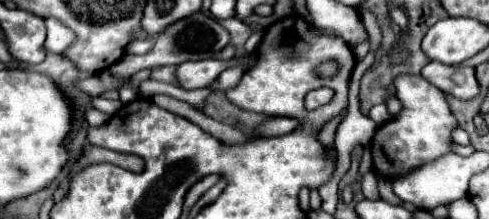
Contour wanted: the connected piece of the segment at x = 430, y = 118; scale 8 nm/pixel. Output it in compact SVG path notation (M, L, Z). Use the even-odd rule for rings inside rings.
M399 74L395 78L395 88L397 98L401 100L401 110L397 116L381 124L371 140L373 170L385 180L395 180L401 174L407 174L423 164L437 160L439 156L453 152L451 132L457 128L457 120L447 104L445 92L437 90L421 74Z

